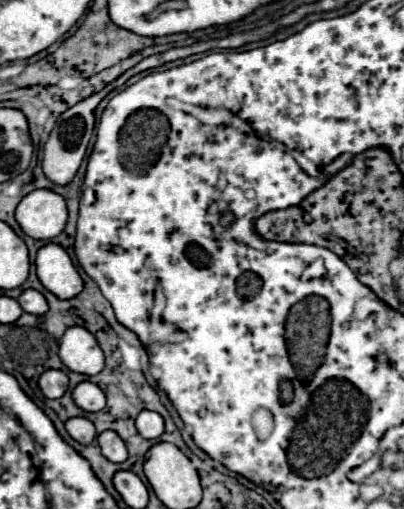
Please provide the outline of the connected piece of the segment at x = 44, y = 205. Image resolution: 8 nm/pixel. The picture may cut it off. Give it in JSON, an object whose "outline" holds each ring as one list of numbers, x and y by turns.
{"outline":[[48,189,28,193,16,207,16,221,32,239,54,239,64,231,66,219,64,197]]}

